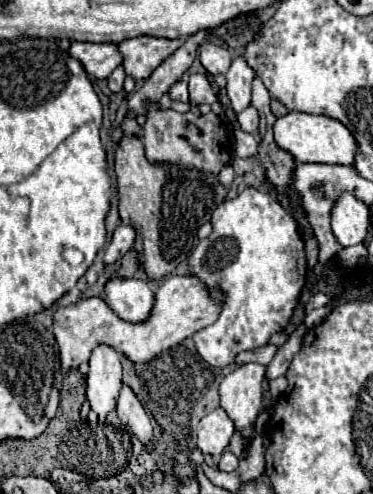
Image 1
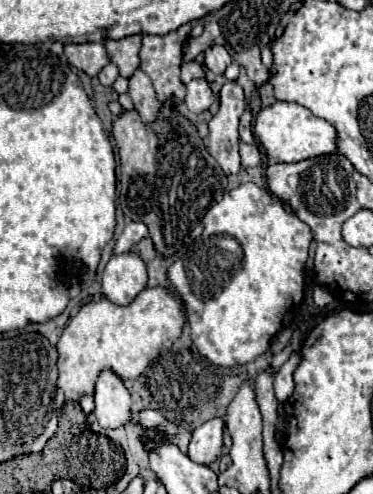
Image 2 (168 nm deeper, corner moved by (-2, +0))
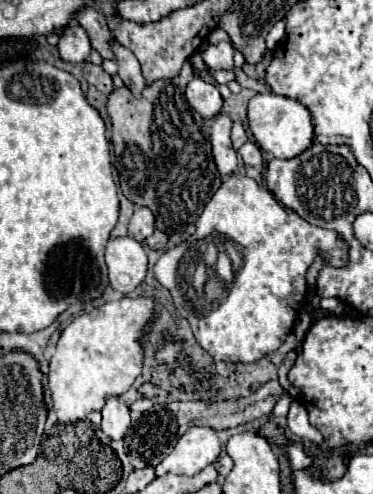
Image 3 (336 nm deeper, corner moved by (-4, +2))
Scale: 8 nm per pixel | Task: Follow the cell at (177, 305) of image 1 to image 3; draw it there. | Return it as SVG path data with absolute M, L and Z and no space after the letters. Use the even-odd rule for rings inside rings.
M122 297L76 317L62 331L48 371L48 389L60 423L86 419L90 411L102 409L104 395L122 395L132 387L134 379L142 373L144 363L140 339L154 317L154 299Z

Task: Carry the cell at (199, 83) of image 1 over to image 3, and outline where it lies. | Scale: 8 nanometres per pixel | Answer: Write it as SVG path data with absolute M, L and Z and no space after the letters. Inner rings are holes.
M198 75L186 87L186 99L204 119L212 119L222 111L222 97L212 83L206 83Z

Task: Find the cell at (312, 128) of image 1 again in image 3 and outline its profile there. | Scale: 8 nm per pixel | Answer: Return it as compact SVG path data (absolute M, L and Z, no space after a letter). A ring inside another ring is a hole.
M258 93L248 103L248 127L258 147L276 159L292 159L306 151L316 137L312 113L296 99L280 97L274 93Z

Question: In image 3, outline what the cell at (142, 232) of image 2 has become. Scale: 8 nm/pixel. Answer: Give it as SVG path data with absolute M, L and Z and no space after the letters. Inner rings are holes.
M136 207L128 225L128 235L136 241L144 241L154 233L154 215L146 207Z

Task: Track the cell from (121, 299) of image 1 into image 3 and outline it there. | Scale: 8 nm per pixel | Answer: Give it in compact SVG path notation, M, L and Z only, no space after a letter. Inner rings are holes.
M118 237L106 245L106 265L110 287L126 295L144 281L148 259L142 243L132 237Z

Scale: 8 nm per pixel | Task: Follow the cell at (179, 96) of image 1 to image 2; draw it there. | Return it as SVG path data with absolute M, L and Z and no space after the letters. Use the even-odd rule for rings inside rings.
M188 61L188 63L184 63L182 65L182 81L184 83L188 83L188 81L192 81L194 77L206 77L206 73L204 73L204 67L200 65L200 63L196 63L196 61Z

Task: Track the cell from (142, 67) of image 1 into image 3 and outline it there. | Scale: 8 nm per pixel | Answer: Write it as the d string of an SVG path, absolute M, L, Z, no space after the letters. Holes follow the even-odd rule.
M90 3L90 5L86 5L86 9L76 13L74 19L88 31L92 47L102 55L102 59L116 61L114 51L112 51L112 43L116 41L116 37L114 37L112 29L108 27L108 19L106 17Z

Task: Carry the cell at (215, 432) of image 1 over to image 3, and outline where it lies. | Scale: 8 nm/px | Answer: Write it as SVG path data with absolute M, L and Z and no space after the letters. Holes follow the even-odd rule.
M194 427L188 429L176 443L174 451L156 467L156 475L196 475L212 465L220 455L220 441L214 429Z

